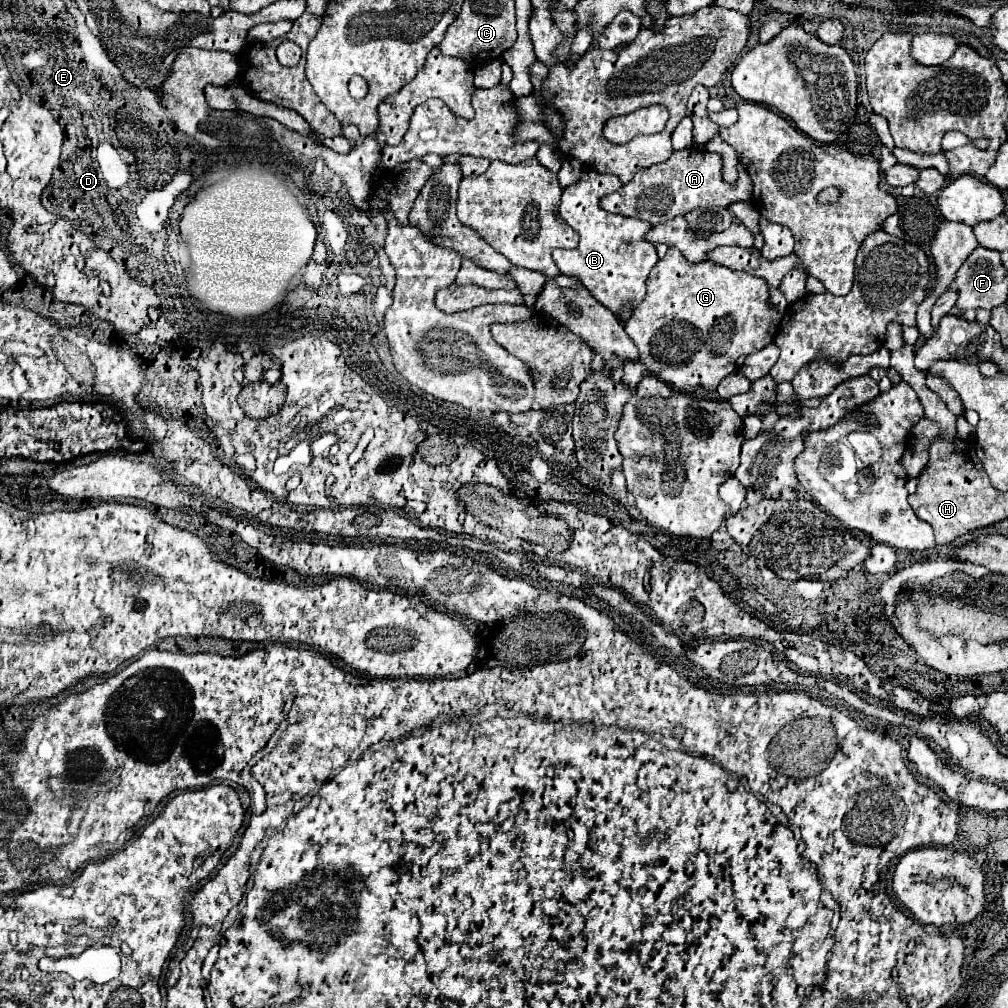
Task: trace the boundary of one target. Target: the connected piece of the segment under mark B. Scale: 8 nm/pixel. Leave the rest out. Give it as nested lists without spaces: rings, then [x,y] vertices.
[[[588,173],[578,183],[570,185],[562,193],[560,201],[560,217],[580,235],[580,243],[576,249],[554,249],[552,259],[558,265],[562,275],[576,277],[590,295],[600,301],[610,311],[618,311],[618,305],[632,303],[632,307],[642,301],[646,295],[646,279],[650,269],[656,265],[658,255],[656,247],[642,241],[646,235],[646,229],[650,229],[650,223],[622,217],[608,213],[600,209],[598,201],[614,193],[620,185],[620,181],[614,175],[600,175],[600,173]]]

